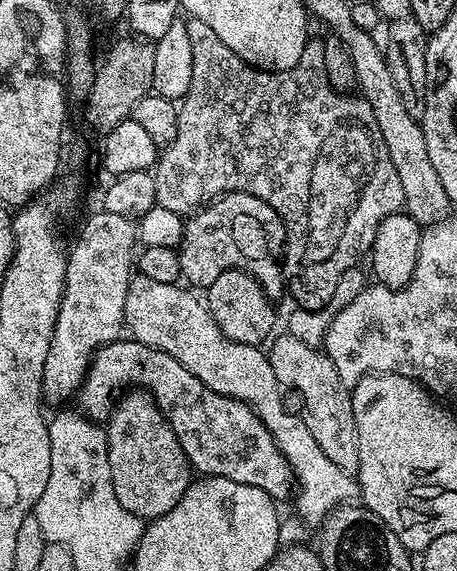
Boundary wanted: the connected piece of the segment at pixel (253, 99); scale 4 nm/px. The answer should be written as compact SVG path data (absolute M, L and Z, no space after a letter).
M187 16L185 22L188 27L188 40L192 46L192 83L188 83L188 91L181 101L177 102L176 139L172 139L172 143L159 152L152 170L156 183L157 205L168 207L168 211L190 215L224 193L251 193L268 201L278 212L278 218L286 231L282 271L288 293L291 293L298 300L295 302L302 307L329 306L336 295L336 283L340 283L340 275L355 268L359 264L358 260L361 257L363 260L369 254L376 239L376 227L380 227L380 223L388 215L401 213L404 209L404 187L400 184L400 175L396 175L396 167L392 167L392 159L388 159L388 147L384 143L384 135L380 135L380 126L376 123L376 115L372 115L372 107L368 107L368 103L360 95L347 95L330 86L328 75L324 71L324 47L321 40L307 40L304 55L300 55L300 63L296 63L296 67L283 73L271 73L265 69L255 69L246 61L241 61L227 45L216 39L216 31L212 31L208 23L192 16Z

